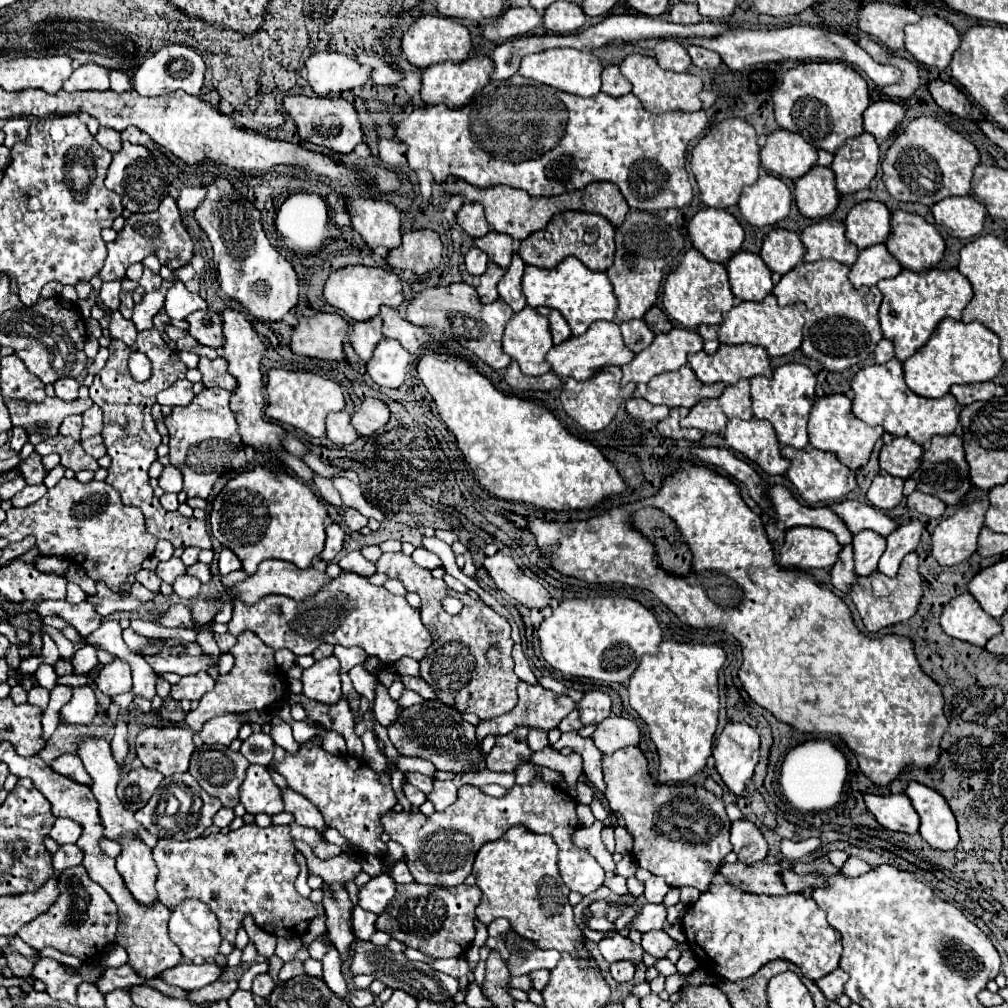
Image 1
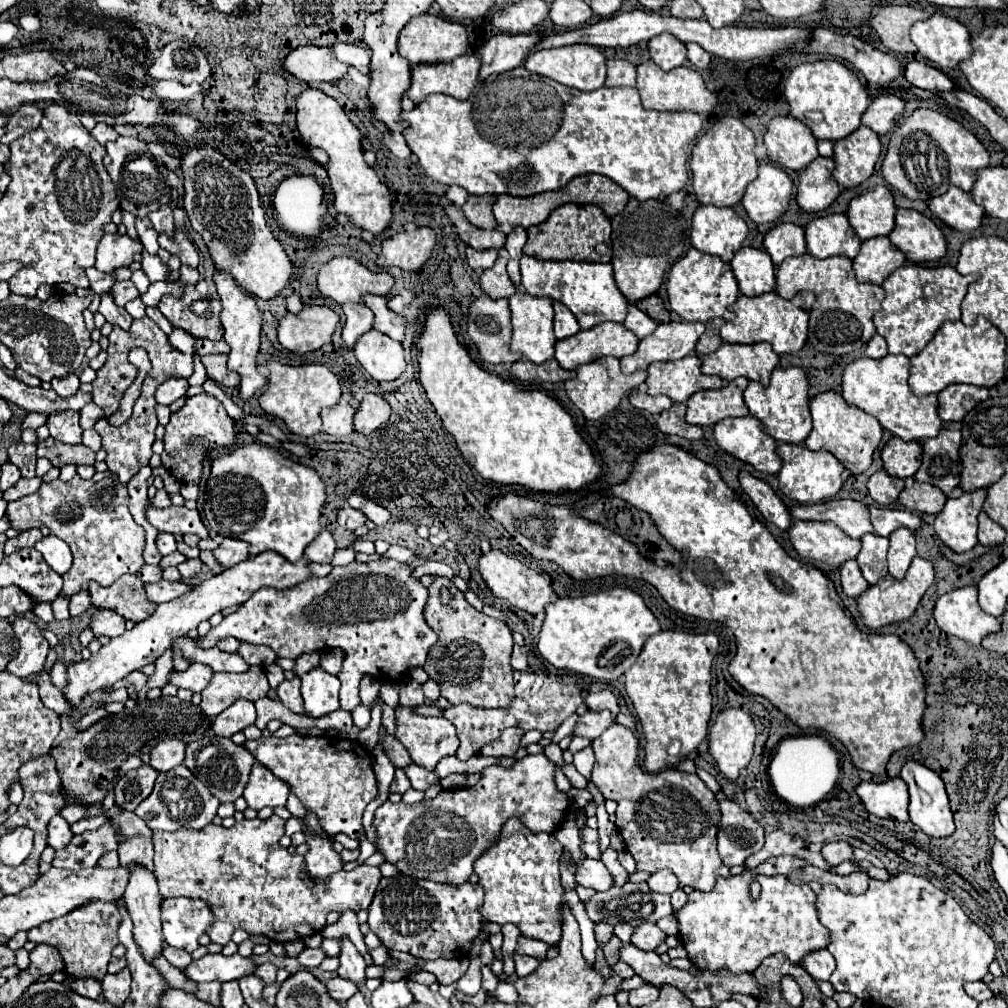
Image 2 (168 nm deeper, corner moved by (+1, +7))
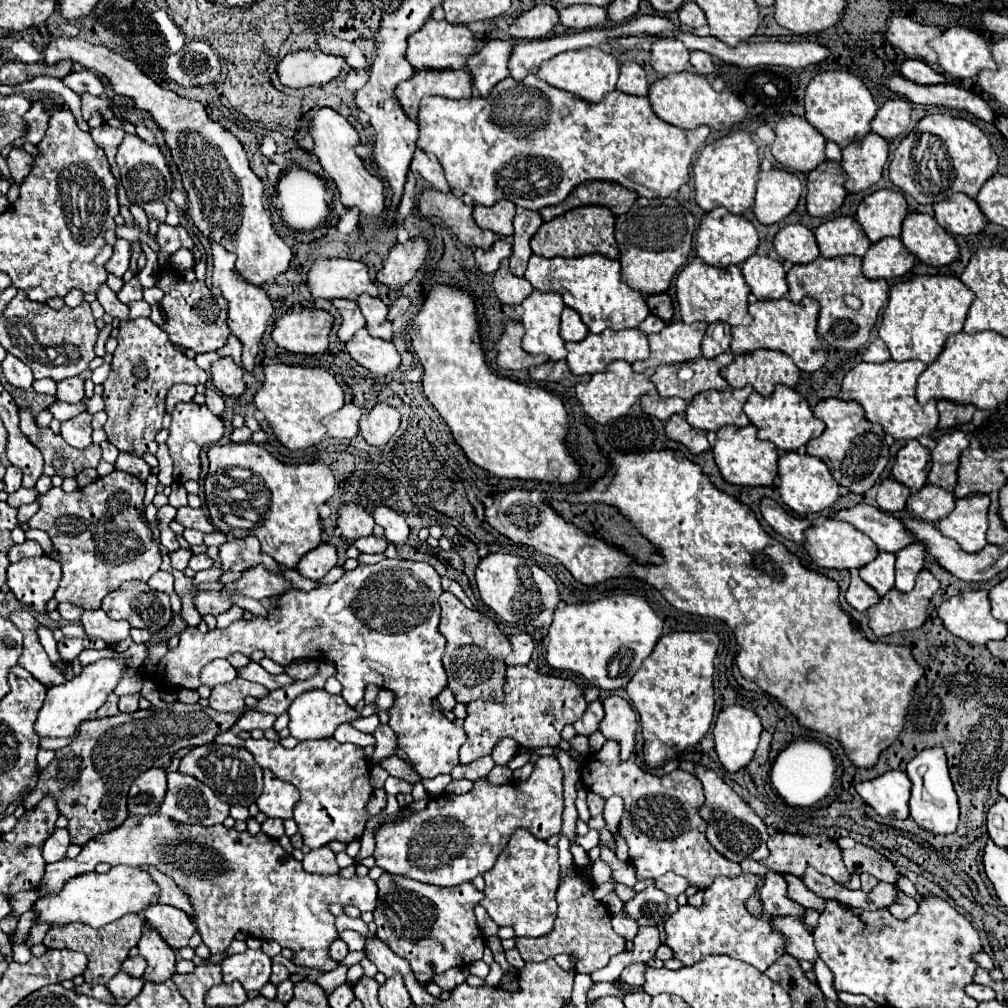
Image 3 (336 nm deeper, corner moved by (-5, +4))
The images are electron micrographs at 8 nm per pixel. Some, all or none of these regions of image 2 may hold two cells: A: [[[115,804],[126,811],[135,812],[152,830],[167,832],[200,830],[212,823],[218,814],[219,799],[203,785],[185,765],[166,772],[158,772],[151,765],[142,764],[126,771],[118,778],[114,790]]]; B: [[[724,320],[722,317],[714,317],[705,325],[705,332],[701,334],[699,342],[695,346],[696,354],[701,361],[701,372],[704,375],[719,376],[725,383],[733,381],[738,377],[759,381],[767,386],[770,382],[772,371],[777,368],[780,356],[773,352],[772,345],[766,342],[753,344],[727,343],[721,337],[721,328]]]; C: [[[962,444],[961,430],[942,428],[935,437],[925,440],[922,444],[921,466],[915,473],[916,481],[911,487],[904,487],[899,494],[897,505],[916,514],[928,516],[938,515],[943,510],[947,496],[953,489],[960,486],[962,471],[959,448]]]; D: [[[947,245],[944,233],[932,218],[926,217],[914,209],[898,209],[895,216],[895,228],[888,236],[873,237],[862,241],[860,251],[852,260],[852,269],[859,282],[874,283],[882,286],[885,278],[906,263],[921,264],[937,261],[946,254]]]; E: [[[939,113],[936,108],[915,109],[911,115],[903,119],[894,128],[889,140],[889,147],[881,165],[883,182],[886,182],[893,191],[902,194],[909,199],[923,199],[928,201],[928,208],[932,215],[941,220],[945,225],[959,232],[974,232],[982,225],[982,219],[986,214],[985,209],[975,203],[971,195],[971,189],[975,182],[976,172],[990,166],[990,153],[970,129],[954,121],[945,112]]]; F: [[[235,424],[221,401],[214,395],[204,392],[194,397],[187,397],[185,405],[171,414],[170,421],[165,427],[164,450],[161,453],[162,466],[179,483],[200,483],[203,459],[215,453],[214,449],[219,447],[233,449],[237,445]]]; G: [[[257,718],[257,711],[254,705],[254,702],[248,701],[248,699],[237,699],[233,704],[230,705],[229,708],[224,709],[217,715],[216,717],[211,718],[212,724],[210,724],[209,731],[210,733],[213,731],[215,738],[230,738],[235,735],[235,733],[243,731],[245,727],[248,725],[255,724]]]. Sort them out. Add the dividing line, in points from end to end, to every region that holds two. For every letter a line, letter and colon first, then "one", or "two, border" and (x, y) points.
A: two, border (158, 772), (152, 790), (134, 811)
B: two, border (723, 341), (715, 350), (697, 355)
C: two, border (916, 481), (934, 484), (945, 496)
D: two, border (888, 235), (890, 241), (904, 255), (907, 262)
E: two, border (970, 192), (956, 186), (950, 186), (943, 193), (927, 200)
F: one
G: one

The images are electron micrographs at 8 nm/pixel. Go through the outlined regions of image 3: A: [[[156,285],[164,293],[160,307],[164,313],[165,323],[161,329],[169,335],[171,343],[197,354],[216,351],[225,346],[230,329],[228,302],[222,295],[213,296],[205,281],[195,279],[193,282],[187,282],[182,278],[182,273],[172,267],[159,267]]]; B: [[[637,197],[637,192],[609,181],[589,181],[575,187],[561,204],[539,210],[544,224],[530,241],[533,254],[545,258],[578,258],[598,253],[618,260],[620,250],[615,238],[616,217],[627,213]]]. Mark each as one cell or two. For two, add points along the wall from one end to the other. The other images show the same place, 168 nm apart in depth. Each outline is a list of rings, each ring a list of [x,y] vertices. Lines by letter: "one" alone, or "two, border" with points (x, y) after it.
A: one
B: two, border (616, 216), (606, 206), (587, 204), (573, 207), (544, 222)

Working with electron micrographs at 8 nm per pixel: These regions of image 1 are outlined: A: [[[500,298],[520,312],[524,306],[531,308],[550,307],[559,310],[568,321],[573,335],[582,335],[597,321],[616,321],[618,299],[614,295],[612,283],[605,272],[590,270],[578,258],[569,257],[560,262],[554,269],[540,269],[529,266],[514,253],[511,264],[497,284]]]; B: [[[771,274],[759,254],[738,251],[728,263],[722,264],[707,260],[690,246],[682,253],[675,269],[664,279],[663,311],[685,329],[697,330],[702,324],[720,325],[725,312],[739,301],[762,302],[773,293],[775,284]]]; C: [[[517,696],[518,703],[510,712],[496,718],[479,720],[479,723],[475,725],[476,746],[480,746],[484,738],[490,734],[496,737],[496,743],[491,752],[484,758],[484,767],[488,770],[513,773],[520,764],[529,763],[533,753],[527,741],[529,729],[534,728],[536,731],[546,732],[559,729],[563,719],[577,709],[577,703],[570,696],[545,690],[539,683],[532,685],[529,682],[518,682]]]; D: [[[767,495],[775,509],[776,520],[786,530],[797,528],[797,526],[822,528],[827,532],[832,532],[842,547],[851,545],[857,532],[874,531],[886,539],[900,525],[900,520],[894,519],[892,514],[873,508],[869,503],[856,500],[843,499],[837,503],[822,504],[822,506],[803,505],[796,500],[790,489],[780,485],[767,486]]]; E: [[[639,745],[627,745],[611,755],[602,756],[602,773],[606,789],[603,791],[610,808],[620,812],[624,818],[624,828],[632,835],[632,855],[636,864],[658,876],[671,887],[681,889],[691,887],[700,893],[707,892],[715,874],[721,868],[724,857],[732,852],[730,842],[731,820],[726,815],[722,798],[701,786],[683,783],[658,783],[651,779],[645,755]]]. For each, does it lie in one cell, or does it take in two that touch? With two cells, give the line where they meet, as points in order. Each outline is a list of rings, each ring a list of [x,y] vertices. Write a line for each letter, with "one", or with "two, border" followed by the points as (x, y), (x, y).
A: two, border (527, 265), (521, 275), (521, 291), (527, 304)
B: two, border (725, 264), (731, 291), (738, 301)
C: two, border (529, 728), (527, 726), (516, 726), (511, 731), (496, 737)
D: two, border (828, 504), (841, 520), (853, 535)
E: one

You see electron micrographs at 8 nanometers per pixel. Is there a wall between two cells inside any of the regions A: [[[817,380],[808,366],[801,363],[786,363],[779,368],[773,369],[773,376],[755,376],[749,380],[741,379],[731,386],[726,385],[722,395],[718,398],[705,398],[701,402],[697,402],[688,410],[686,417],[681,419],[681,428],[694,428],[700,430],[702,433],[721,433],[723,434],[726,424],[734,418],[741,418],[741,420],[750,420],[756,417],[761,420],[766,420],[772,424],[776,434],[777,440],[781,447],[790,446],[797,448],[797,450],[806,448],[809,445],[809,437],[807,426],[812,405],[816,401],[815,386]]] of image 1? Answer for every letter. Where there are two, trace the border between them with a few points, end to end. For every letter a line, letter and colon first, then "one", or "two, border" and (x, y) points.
A: two, border (749, 381), (751, 411), (754, 416)

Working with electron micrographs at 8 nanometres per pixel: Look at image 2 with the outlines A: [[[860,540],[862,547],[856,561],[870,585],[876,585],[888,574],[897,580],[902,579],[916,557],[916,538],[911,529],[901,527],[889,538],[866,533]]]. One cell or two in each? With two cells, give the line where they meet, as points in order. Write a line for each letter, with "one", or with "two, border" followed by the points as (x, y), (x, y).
A: two, border (888, 538), (889, 544), (885, 556), (888, 573)

